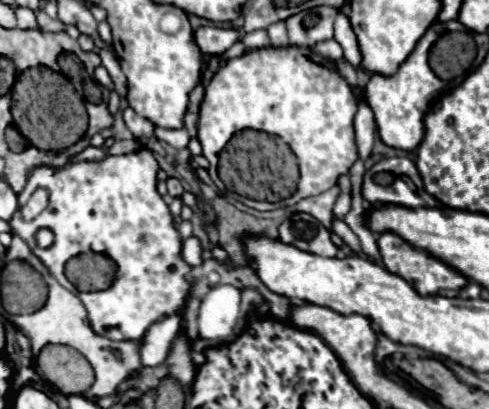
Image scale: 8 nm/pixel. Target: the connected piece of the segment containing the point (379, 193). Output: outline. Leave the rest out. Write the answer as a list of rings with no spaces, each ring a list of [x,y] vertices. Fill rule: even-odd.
[[[384,157],[372,169],[366,171],[362,183],[362,195],[370,205],[400,205],[406,209],[422,209],[422,207],[440,207],[422,183],[422,177],[408,157]],[[390,171],[396,175],[396,181],[390,187],[380,187],[374,183],[374,175]]]

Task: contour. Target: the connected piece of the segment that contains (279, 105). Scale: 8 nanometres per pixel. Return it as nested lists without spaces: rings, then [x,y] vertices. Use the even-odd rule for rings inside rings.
[[[288,45],[246,51],[242,57],[230,59],[214,73],[200,103],[198,141],[202,143],[202,155],[210,161],[208,173],[218,189],[226,191],[216,171],[218,153],[236,133],[244,129],[266,131],[270,135],[278,135],[290,145],[298,157],[300,181],[292,197],[280,203],[254,201],[254,209],[270,211],[294,205],[310,195],[320,195],[334,187],[338,177],[348,173],[352,163],[358,159],[354,143],[356,109],[358,99],[354,89],[338,73],[336,63],[316,55],[312,49]]]

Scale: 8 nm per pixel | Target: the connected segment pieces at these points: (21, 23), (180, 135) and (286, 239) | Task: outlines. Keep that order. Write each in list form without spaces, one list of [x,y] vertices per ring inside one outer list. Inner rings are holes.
[[[16,7],[14,13],[16,13],[16,21],[18,21],[18,27],[20,27],[20,29],[34,29],[34,27],[36,27],[34,11],[24,9],[24,7]]]
[[[155,127],[154,136],[178,149],[187,147],[190,141],[185,127],[178,130]]]
[[[294,213],[278,227],[280,241],[286,245],[294,245],[302,251],[320,255],[320,257],[336,257],[338,247],[330,239],[330,231],[312,215]]]

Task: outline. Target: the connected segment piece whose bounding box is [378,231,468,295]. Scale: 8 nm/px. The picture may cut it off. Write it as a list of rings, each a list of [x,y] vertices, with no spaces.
[[[386,231],[378,237],[378,247],[380,247],[380,255],[382,255],[386,269],[390,273],[396,273],[396,275],[408,279],[408,283],[420,295],[432,295],[432,293],[438,293],[442,289],[462,289],[462,287],[468,285],[468,279],[462,273],[458,273],[456,269],[446,265],[442,259],[430,255],[428,251],[412,247],[408,241],[404,241],[400,235],[396,235],[392,231]]]

